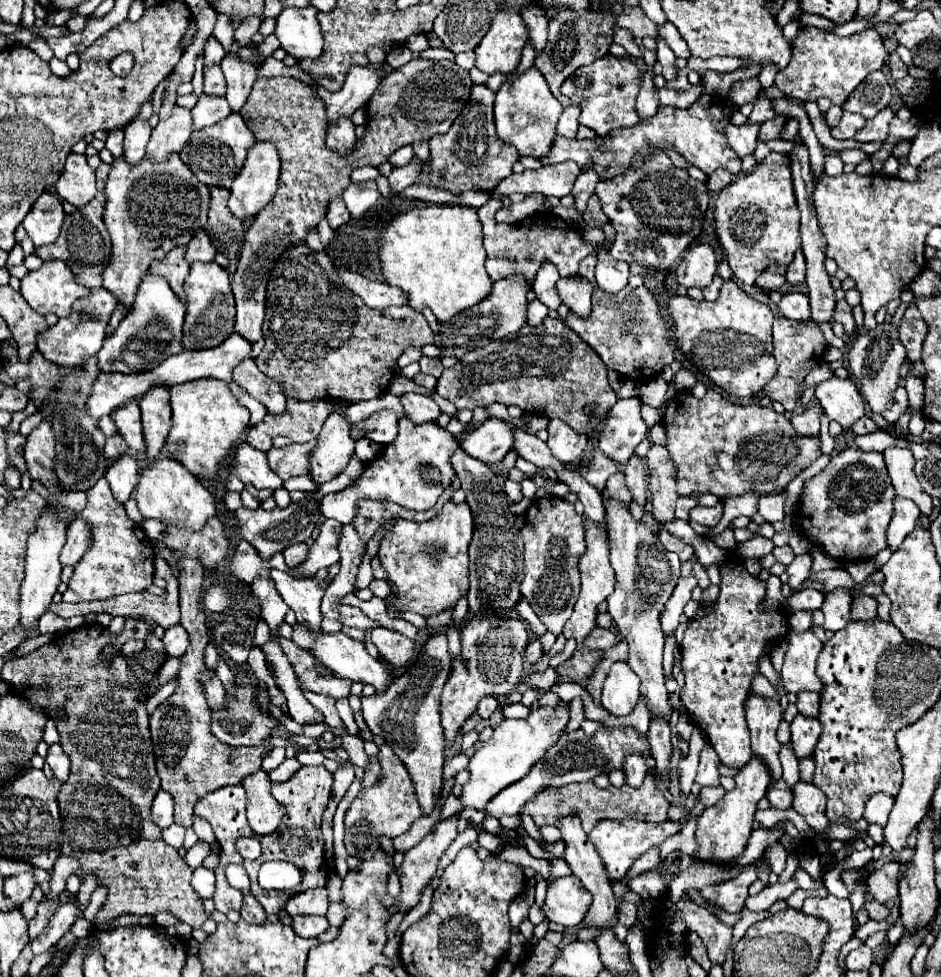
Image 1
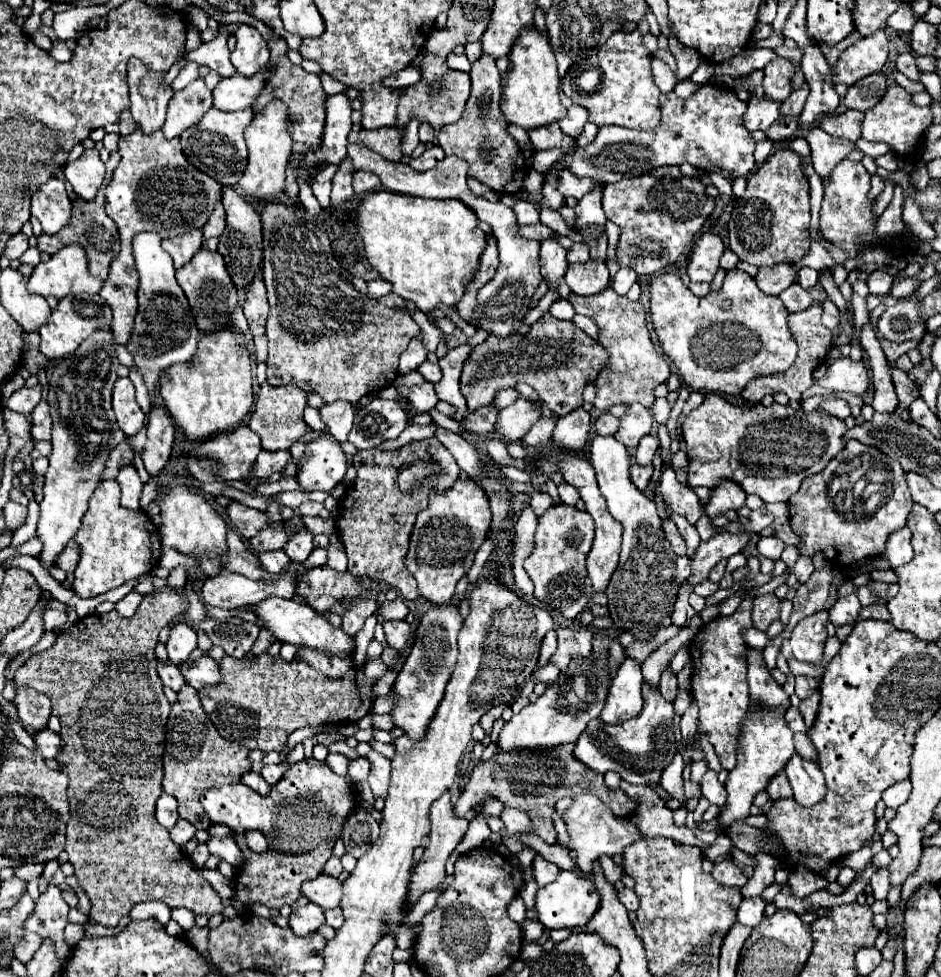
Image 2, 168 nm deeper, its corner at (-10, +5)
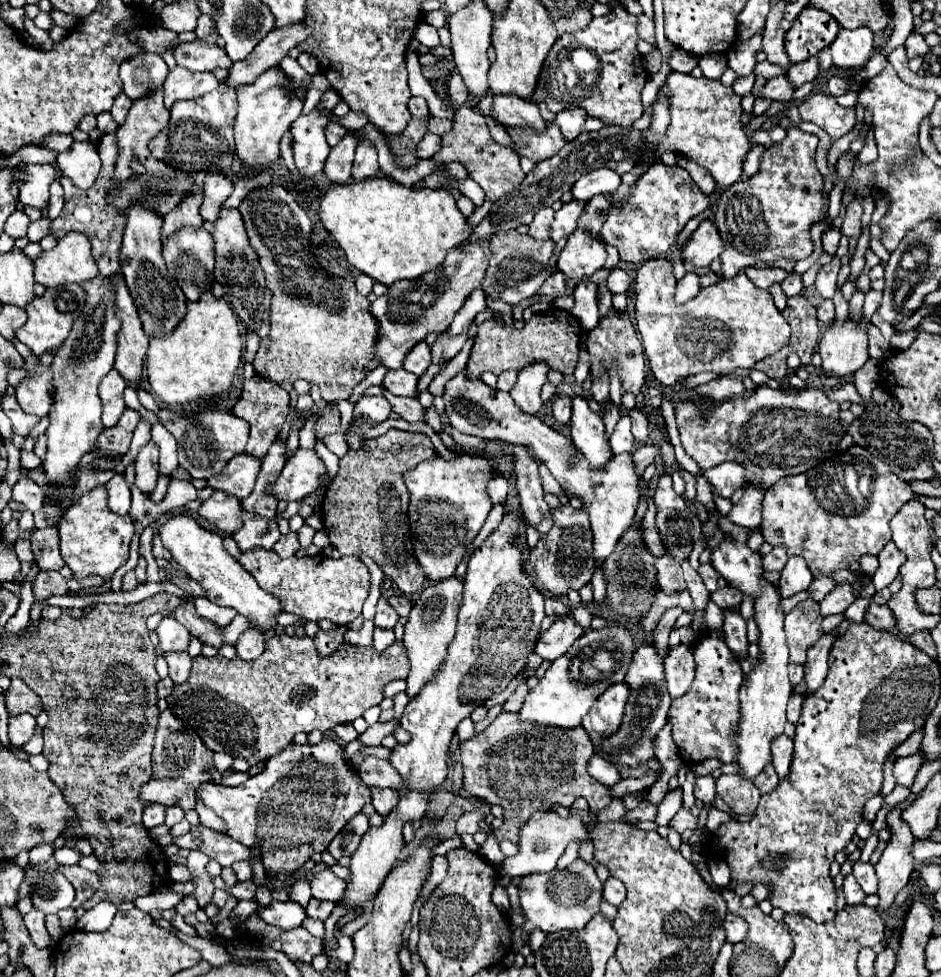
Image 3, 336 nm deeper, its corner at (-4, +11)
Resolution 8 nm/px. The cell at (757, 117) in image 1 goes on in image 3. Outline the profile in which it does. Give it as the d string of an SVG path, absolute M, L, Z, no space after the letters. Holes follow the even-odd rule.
M781 1L777 7L769 11L765 33L763 33L763 51L767 53L767 61L773 65L779 65L781 69L789 69L791 61L785 53L785 31L781 29L781 19L785 11L785 1Z

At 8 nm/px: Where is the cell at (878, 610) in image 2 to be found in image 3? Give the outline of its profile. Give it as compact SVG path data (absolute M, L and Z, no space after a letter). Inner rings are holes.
M871 603L865 611L865 621L875 629L893 629L895 627L895 617L887 605Z

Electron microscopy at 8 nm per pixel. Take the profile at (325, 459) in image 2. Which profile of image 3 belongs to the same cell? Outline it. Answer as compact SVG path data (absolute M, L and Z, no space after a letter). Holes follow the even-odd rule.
M299 447L285 463L277 483L273 485L273 495L285 501L297 501L311 495L323 481L327 473L325 463L315 449Z

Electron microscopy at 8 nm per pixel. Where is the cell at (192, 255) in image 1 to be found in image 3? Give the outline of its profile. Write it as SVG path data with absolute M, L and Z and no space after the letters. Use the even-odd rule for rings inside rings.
M207 175L203 183L203 205L201 217L203 221L215 223L219 217L219 209L223 201L233 193L233 183L223 175Z

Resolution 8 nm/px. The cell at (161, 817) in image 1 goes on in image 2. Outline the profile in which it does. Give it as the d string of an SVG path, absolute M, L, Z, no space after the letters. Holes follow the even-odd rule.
M163 793L159 797L159 801L155 803L155 819L165 827L165 829L171 829L179 815L177 815L177 803L175 803L175 797L173 795L167 795Z

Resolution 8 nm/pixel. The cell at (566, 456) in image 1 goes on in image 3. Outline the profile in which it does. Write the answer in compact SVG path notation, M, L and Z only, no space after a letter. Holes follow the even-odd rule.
M559 397L553 403L553 417L561 425L569 423L569 419L571 419L571 397Z

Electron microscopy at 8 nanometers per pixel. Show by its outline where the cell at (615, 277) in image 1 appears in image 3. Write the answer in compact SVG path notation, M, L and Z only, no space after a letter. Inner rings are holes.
M619 267L611 269L611 273L607 277L607 287L609 287L611 293L625 293L625 291L629 291L629 275L623 269L619 269Z

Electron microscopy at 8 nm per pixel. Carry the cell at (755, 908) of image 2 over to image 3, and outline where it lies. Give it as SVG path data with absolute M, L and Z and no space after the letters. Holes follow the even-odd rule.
M727 911L725 921L723 921L723 927L727 931L727 941L729 943L739 943L739 941L743 941L747 937L747 927L749 925L745 925L745 919L743 917L737 917L735 913Z

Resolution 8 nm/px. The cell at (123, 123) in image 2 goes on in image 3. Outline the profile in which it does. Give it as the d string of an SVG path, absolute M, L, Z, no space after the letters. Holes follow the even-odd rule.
M121 93L121 95L115 99L113 109L111 109L111 115L113 115L113 119L115 119L117 125L121 125L121 123L125 121L129 109L131 109L131 101L129 101L129 97L125 97L125 93Z

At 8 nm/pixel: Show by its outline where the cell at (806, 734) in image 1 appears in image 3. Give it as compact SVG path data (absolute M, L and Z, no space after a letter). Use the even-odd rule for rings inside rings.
M825 633L817 645L813 645L809 651L807 651L807 663L803 665L805 667L805 683L807 683L807 693L805 697L809 697L811 693L815 693L825 675L827 675L827 657L829 657L829 649L835 641L835 635L833 633Z

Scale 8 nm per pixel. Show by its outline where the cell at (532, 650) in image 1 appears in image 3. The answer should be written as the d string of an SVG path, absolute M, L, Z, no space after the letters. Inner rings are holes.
M567 619L567 621L555 621L547 631L543 631L537 639L535 645L535 653L543 659L557 659L561 655L567 653L567 649L573 645L575 639L579 639L583 635L583 627L577 625L575 619Z

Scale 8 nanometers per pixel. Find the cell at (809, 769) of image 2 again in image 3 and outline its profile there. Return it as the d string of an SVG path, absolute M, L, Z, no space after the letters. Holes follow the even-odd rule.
M777 737L773 741L773 767L779 775L779 779L787 777L789 775L789 769L791 769L791 761L793 761L793 741L789 737Z

